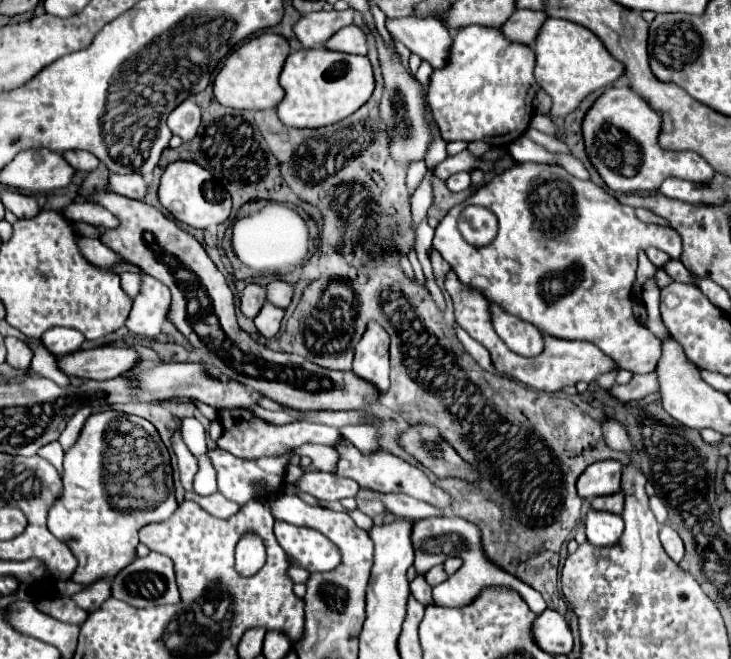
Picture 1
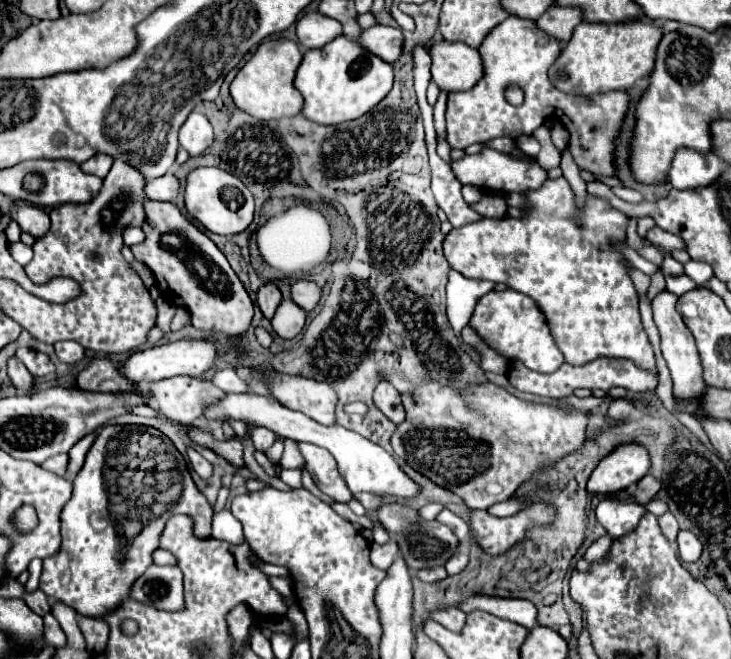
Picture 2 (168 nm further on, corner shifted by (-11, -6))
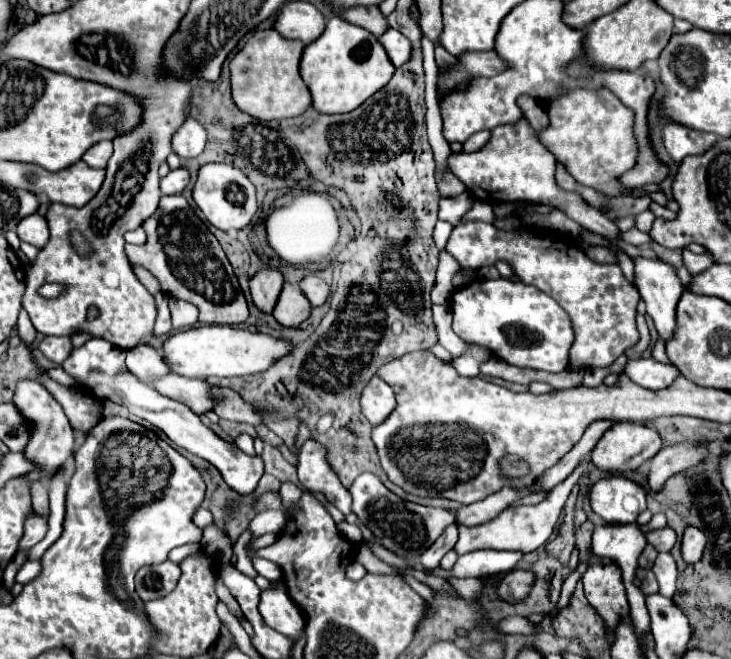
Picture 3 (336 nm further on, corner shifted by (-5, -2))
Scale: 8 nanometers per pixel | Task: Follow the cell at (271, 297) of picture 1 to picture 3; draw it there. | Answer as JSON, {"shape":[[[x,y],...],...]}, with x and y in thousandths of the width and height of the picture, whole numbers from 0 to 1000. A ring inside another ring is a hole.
{"shape":[[[420,417],[420,420],[415,420],[415,423],[409,426],[409,436],[412,436],[415,448],[423,454],[423,460],[425,460],[428,466],[442,463],[445,454],[447,454],[447,448],[450,448],[450,432],[447,432],[442,423],[436,423],[434,417]]]}

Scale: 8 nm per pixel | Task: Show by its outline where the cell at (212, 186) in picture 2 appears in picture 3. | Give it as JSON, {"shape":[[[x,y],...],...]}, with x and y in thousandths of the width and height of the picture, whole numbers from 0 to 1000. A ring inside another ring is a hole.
{"shape":[[[283,247],[272,256],[269,275],[264,284],[264,305],[280,323],[283,335],[302,351],[332,347],[352,320],[346,278],[324,253],[316,253],[308,247]]]}

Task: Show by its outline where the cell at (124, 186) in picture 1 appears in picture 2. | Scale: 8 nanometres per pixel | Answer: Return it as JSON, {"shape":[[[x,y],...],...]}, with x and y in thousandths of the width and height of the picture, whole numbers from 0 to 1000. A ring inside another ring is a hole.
{"shape":[[[228,263],[223,269],[201,275],[201,299],[212,305],[239,305],[245,293],[245,272],[237,263]]]}

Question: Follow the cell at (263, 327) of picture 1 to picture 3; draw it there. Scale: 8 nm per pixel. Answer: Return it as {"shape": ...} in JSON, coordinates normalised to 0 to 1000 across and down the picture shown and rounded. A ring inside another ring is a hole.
{"shape":[[[390,429],[382,457],[373,469],[373,481],[387,496],[409,496],[425,475],[425,460],[409,442],[409,436]]]}

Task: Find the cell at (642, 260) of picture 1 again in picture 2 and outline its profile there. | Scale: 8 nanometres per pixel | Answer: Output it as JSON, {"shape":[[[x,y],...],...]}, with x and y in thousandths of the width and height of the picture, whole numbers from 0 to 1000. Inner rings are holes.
{"shape":[[[866,329],[862,332],[859,346],[858,346],[858,370],[873,381],[877,375],[888,373],[889,369],[877,361],[871,354],[871,335],[874,331]]]}

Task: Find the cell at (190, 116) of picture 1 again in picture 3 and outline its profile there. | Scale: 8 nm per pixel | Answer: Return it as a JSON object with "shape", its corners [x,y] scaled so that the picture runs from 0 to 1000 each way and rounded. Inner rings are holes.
{"shape":[[[261,175],[239,199],[237,214],[234,214],[237,229],[245,238],[269,238],[278,229],[280,217],[283,217],[283,199],[280,199],[280,193],[275,193],[275,187],[269,187],[269,181],[264,181]]]}

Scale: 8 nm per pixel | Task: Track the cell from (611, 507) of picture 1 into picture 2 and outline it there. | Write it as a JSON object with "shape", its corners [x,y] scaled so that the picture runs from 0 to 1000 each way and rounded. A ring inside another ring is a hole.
{"shape":[[[882,721],[874,733],[871,733],[871,745],[866,748],[866,757],[877,766],[885,766],[904,742],[904,733],[893,724],[893,721]]]}

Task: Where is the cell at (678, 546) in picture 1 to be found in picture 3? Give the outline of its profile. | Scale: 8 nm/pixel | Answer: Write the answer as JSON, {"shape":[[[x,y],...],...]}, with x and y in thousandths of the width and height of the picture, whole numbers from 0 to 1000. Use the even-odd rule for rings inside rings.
{"shape":[[[940,800],[932,818],[932,842],[940,854],[951,854],[959,848],[964,833],[964,812],[953,800]]]}

